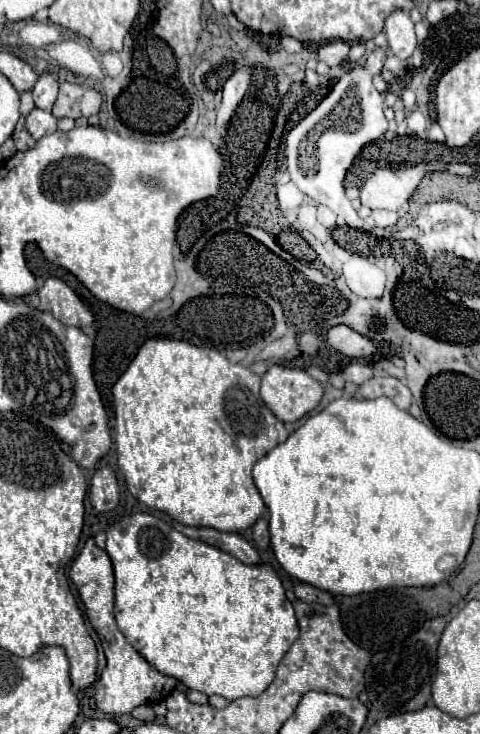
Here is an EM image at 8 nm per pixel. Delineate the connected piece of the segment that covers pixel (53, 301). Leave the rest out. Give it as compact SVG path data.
M48 277L38 289L40 311L52 313L64 325L80 327L82 323L92 323L92 313L76 297L76 293L58 277Z

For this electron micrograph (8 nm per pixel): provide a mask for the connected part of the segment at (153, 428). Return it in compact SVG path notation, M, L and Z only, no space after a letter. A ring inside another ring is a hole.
M161 338L146 340L112 387L118 467L128 491L146 507L164 511L182 525L244 531L262 517L266 507L252 481L252 467L278 443L286 441L286 427L262 403L258 395L260 377L246 365L234 365L210 347Z

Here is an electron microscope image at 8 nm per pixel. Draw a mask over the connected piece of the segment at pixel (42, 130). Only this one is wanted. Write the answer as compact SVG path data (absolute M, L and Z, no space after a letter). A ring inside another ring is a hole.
M36 107L26 115L26 129L38 141L40 137L56 131L56 117L52 113L46 113Z

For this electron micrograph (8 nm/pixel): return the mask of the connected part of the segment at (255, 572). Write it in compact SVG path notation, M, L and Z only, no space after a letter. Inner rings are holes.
M136 513L130 517L122 517L118 523L114 523L108 529L108 539L106 539L106 551L112 559L114 565L114 615L118 629L124 633L124 637L130 641L130 645L162 675L174 677L178 681L182 681L188 689L196 689L200 693L210 695L222 695L226 699L238 699L244 695L250 697L258 697L260 693L264 693L268 689L268 685L274 681L276 675L276 667L280 663L280 659L286 655L286 651L290 649L290 645L298 639L298 621L294 617L294 607L292 603L286 599L284 587L280 577L276 575L276 571L266 565L266 563L258 563L258 565L244 565L238 559L234 559L230 553L220 551L214 545L208 545L204 541L198 539L190 539L186 535L182 535L180 531L172 529L170 525L166 525L164 521L160 521L158 517L150 515L150 513Z

